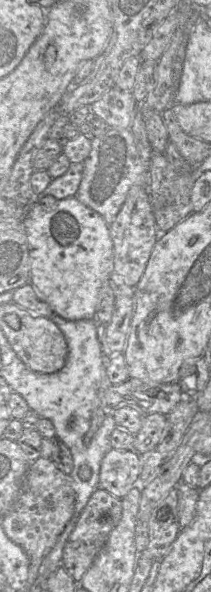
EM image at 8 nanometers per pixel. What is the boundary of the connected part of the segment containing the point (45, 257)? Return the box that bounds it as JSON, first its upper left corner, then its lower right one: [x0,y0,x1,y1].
[23,196,114,321]

